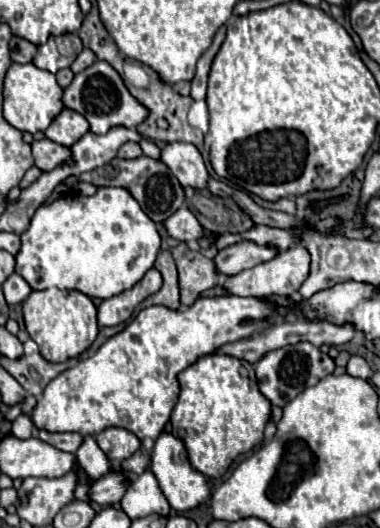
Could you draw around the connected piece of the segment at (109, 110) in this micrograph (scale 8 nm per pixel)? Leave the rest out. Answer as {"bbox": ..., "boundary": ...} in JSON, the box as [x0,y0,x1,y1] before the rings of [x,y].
{"bbox":[62,60,148,134],"boundary":[[[96,60],[90,68],[74,76],[72,84],[64,90],[62,100],[66,108],[76,110],[78,114],[82,114],[88,120],[90,130],[94,134],[104,134],[114,126],[136,128],[148,116],[148,110],[128,92],[120,74],[108,62],[100,62],[100,60]]]}

